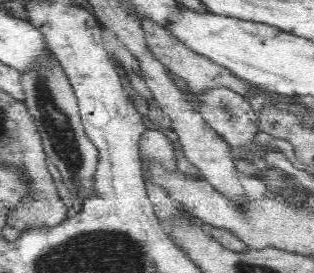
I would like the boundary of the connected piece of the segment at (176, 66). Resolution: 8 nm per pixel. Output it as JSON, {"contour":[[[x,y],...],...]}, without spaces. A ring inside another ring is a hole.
{"contour":[[[144,21],[142,29],[151,53],[162,62],[163,66],[168,69],[168,72],[176,73],[177,76],[181,76],[187,81],[189,84],[189,93],[196,95],[197,93],[201,93],[203,89],[224,85],[225,88],[233,89],[235,92],[240,93],[241,96],[248,98],[247,94],[253,88],[253,84],[249,81],[239,78],[229,69],[206,59],[205,56],[190,51],[185,44],[181,43],[181,40],[175,39],[175,36],[170,34],[169,30],[165,30],[165,27],[159,27],[153,21]]]}

